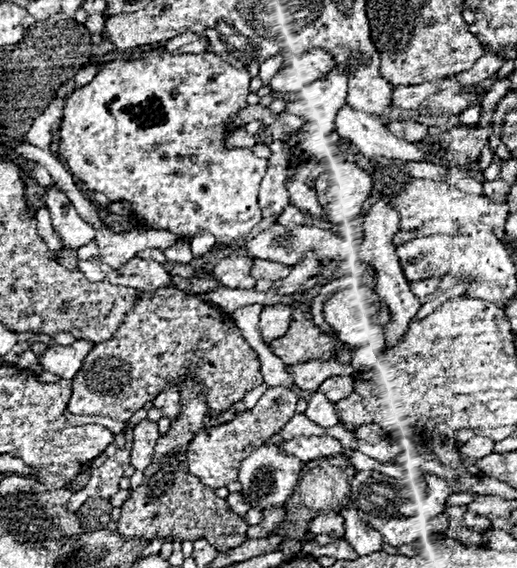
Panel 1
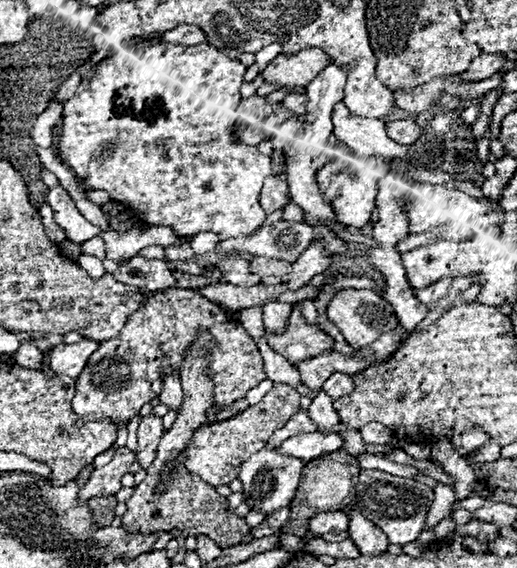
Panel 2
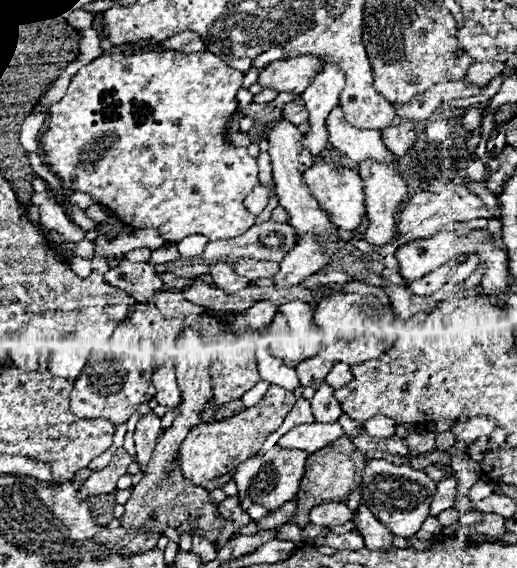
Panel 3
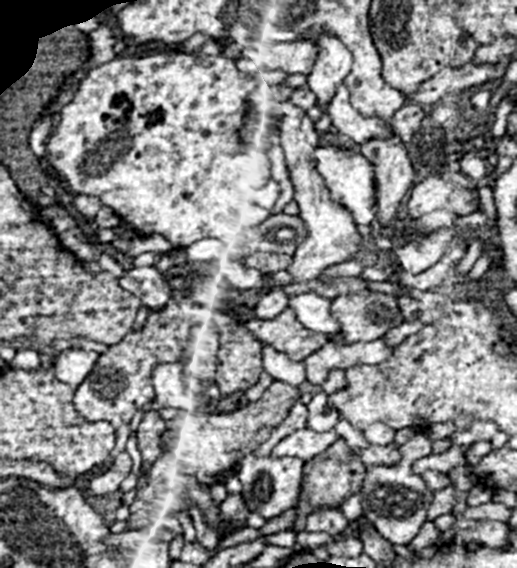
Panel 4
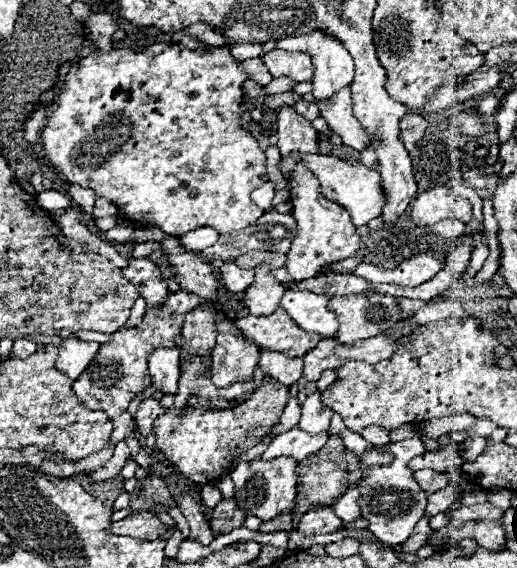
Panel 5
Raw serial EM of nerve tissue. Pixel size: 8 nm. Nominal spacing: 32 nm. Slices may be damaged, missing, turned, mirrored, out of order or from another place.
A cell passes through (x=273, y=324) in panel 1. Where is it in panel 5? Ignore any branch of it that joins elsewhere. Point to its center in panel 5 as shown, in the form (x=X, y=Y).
(x=264, y=296)

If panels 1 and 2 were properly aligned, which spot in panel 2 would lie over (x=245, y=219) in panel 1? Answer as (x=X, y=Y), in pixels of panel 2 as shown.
(x=247, y=218)

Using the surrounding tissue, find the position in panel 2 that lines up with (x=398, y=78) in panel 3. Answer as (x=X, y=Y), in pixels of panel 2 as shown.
(x=402, y=69)

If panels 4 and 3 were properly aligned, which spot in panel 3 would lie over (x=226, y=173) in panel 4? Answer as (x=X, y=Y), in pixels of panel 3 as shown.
(x=215, y=169)

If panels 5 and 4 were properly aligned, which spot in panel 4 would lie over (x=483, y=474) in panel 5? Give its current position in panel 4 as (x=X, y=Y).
(x=488, y=475)

